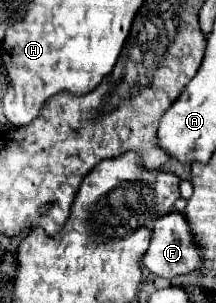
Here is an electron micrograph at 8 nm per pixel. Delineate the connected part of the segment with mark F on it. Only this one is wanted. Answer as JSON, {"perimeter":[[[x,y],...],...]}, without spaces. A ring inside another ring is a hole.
{"perimeter":[[[168,213],[164,217],[160,217],[156,223],[154,223],[154,229],[152,229],[152,241],[150,241],[150,247],[142,259],[144,267],[152,273],[152,275],[158,275],[158,277],[178,277],[178,275],[186,275],[186,273],[192,273],[200,267],[200,251],[198,247],[194,245],[192,241],[192,233],[188,229],[188,223],[184,219],[184,215],[180,213]]]}

